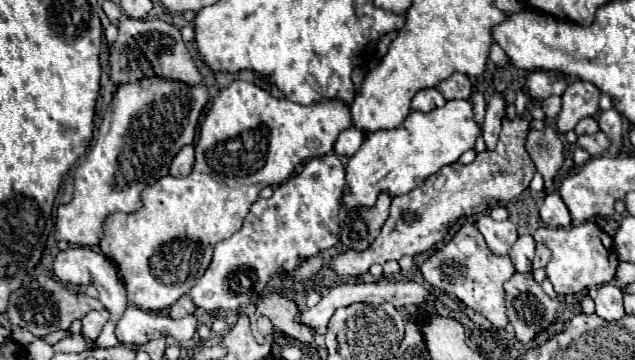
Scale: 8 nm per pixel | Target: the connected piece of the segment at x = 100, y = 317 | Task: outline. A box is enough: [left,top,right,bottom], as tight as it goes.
[82,309,110,339]

